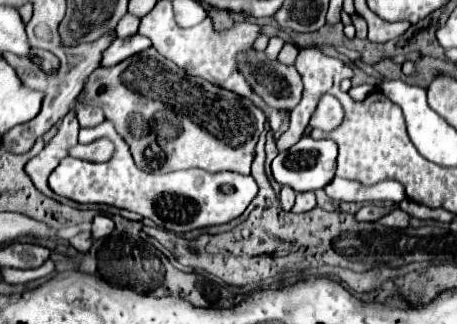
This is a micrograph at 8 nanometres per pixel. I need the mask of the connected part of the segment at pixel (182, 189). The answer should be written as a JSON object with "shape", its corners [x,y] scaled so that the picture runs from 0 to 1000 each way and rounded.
{"shape":[[[225,373],[212,392],[173,404],[177,444],[195,444],[221,423],[239,423],[252,441],[247,491],[239,503],[199,503],[160,485],[138,491],[107,546],[107,577],[125,602],[160,614],[168,627],[230,627],[282,645],[383,719],[409,719],[422,707],[501,688],[532,664],[549,614],[562,602],[562,565],[549,540],[523,540],[505,528],[457,534],[444,522],[379,534],[309,528],[287,485],[282,448],[269,435],[269,423],[260,423],[260,410],[252,410],[243,373]]]}

